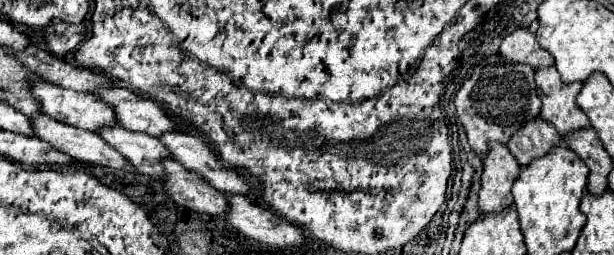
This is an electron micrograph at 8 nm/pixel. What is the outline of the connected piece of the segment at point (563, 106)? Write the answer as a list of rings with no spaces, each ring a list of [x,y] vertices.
[[[538,67],[536,69],[536,87],[542,93],[542,113],[540,117],[550,121],[560,135],[574,131],[578,127],[590,127],[586,113],[576,105],[576,95],[582,89],[582,83],[564,83],[556,73],[556,67]]]

